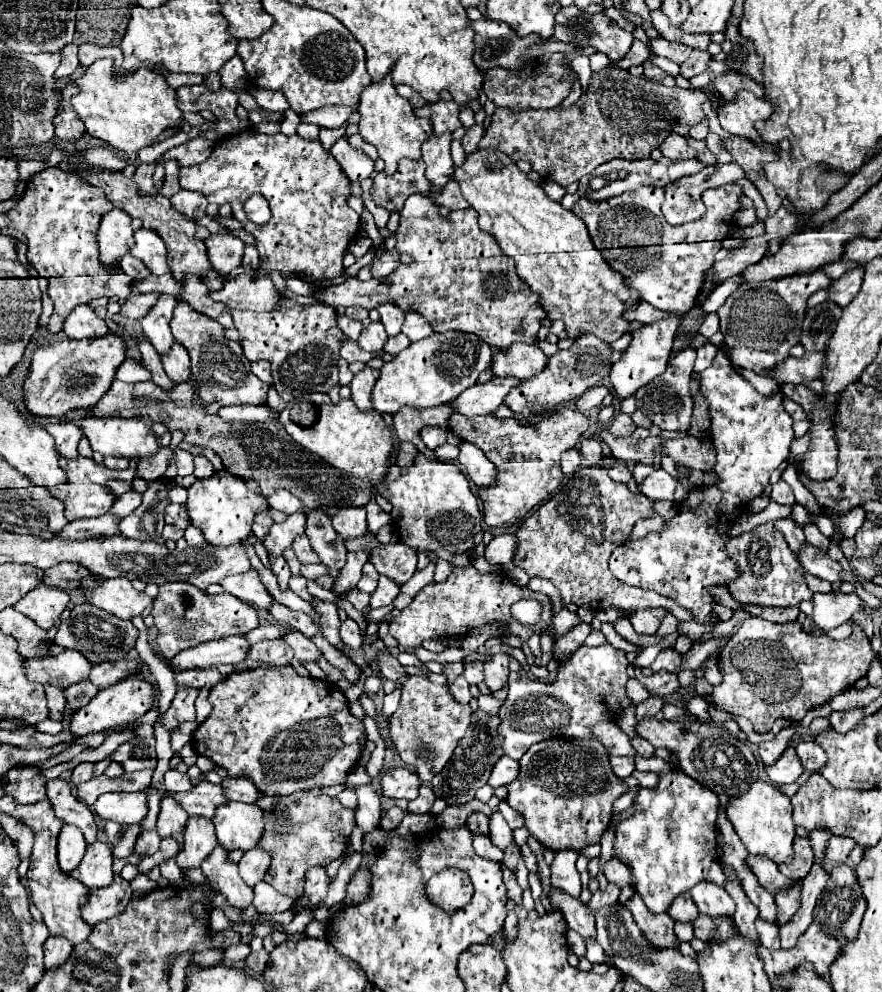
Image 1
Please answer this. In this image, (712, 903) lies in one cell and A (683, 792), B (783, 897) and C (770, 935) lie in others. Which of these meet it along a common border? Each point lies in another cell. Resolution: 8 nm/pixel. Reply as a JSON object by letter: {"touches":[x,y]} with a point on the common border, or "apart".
{"A":{"touches":[707,881]},"B":"apart","C":"apart"}

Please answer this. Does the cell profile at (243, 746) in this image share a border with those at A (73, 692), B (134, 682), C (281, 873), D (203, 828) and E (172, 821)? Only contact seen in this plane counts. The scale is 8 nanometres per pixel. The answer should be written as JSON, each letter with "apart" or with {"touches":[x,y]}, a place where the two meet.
{"A":"apart","B":"apart","C":{"touches":[292,793]},"D":"apart","E":"apart"}

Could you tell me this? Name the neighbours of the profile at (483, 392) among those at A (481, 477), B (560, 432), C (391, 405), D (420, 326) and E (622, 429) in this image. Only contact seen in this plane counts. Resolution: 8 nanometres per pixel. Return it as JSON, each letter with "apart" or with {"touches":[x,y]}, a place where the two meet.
{"A":"apart","B":{"touches":[471,416]},"C":{"touches":[464,390]},"D":"apart","E":"apart"}

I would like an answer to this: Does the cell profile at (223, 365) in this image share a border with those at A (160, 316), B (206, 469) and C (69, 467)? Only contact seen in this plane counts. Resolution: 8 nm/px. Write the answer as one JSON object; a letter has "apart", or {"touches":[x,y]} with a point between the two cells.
{"A":{"touches":[169,322]},"B":"apart","C":"apart"}

